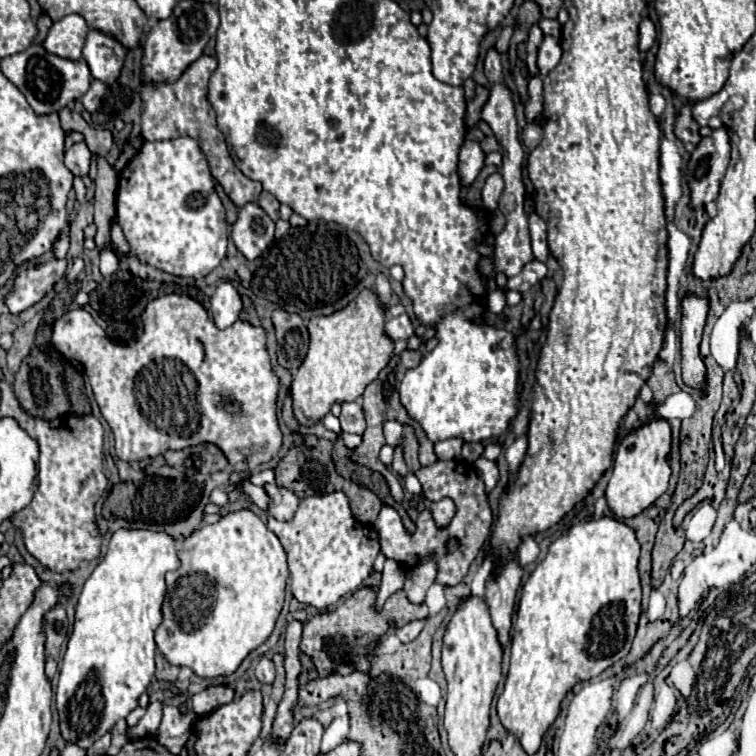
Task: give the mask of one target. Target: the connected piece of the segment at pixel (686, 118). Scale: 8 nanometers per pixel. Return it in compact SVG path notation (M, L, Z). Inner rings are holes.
M686 102L682 106L682 114L676 118L674 132L676 132L676 138L680 138L684 144L696 146L702 140L702 136L698 132L698 124L690 116L690 104L686 104Z

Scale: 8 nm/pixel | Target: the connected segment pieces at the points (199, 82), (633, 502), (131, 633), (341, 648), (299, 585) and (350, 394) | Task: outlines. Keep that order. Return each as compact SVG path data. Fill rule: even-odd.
M200 56L192 62L176 82L146 82L142 84L142 138L172 140L178 136L190 136L200 144L200 150L206 154L208 166L216 182L224 188L228 198L236 208L242 208L248 202L256 202L262 192L262 184L248 180L234 164L222 132L216 128L216 114L208 102L208 80L216 70L216 60L210 56Z
M652 420L620 442L614 470L606 488L606 502L616 518L638 516L666 492L670 478L670 466L666 462L666 456L670 452L670 444L672 436L666 420Z
M120 528L112 534L106 556L100 560L100 564L86 580L76 604L74 632L68 638L56 686L60 732L66 744L80 744L80 748L88 750L98 738L110 732L120 718L126 718L128 712L138 706L138 698L146 692L148 684L152 682L156 656L154 630L162 622L160 608L166 594L164 574L180 566L174 544L174 538L164 532Z
M360 588L352 596L348 596L344 600L344 604L340 604L336 610L320 612L310 622L306 622L300 650L312 658L312 662L318 670L326 670L326 672L338 670L338 674L342 674L342 676L352 674L352 672L370 672L370 668L372 668L370 646L374 646L374 642L378 642L386 634L390 624L394 624L396 628L402 628L408 622L426 618L426 616L428 616L426 604L412 604L402 590L392 594L386 600L384 608L378 610L376 608L376 592L372 588ZM330 634L332 634L332 638L336 636L336 666L332 666L334 662L328 652Z
M344 492L324 496L308 496L300 500L298 512L290 522L268 518L268 528L278 536L288 554L290 586L298 602L326 610L348 592L360 588L372 572L372 564L380 554L378 532L372 526L358 524L350 512Z
M362 290L354 302L350 302L344 310L334 312L332 316L312 318L308 322L308 334L308 354L292 380L292 412L302 426L314 426L316 422L320 422L330 412L334 402L342 404L358 400L364 388L372 380L376 380L380 370L388 364L394 350L394 342L384 334L384 310L380 308L378 296L372 290Z

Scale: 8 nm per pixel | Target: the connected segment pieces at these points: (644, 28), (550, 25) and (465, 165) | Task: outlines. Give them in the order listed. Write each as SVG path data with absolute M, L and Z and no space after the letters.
M644 18L640 24L640 50L646 52L656 40L656 27L650 18Z
M542 18L538 25L544 34L560 38L562 26L558 20Z
M466 140L460 150L460 164L458 164L462 186L472 184L474 178L478 176L478 172L482 170L482 166L484 166L484 152L482 152L480 144Z

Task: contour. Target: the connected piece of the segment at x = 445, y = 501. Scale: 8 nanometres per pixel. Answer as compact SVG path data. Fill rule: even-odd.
M442 498L440 502L428 502L426 506L432 510L432 516L440 526L448 524L450 518L454 516L454 502L450 498Z

